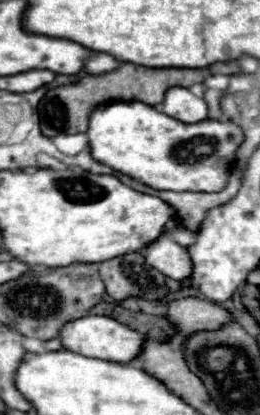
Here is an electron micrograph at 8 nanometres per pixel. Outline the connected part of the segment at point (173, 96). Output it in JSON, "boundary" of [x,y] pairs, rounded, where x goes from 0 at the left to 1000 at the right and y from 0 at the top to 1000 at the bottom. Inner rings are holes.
{"boundary":[[[658,210],[635,229],[619,267],[704,296],[765,296],[796,287],[796,248],[712,210]]]}

